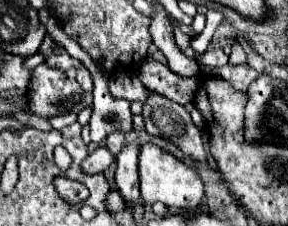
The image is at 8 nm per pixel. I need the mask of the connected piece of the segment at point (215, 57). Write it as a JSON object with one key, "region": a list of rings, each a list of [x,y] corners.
{"region":[[[206,49],[204,53],[200,53],[198,57],[198,63],[200,65],[206,65],[206,67],[222,67],[228,63],[228,55],[222,51],[222,49]]]}

